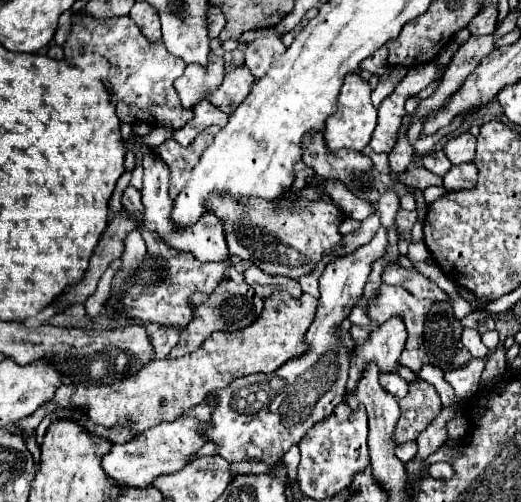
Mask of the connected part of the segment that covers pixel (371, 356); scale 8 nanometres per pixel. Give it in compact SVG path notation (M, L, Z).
M390 317L386 323L374 325L366 343L356 347L350 359L350 379L346 385L348 391L356 387L366 361L374 361L382 373L394 371L398 367L404 343L406 343L406 327L400 317Z

